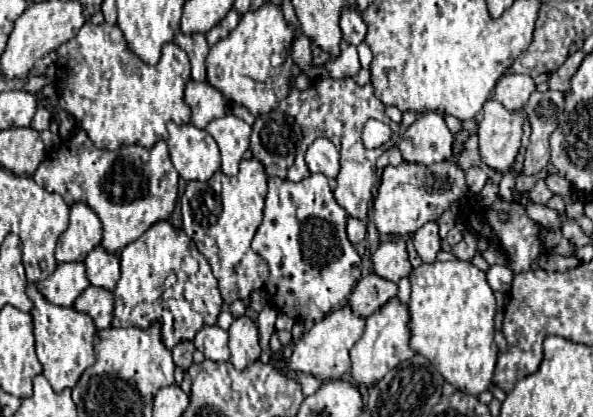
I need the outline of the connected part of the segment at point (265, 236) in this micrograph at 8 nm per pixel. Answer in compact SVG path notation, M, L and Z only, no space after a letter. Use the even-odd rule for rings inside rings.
M310 175L298 183L290 183L278 177L268 179L264 219L252 239L252 251L260 255L270 269L264 291L268 295L268 303L274 305L280 313L308 323L324 319L326 313L330 313L336 305L342 301L346 303L362 273L362 259L346 235L346 217L346 211L342 211L342 207L336 203L324 175Z

